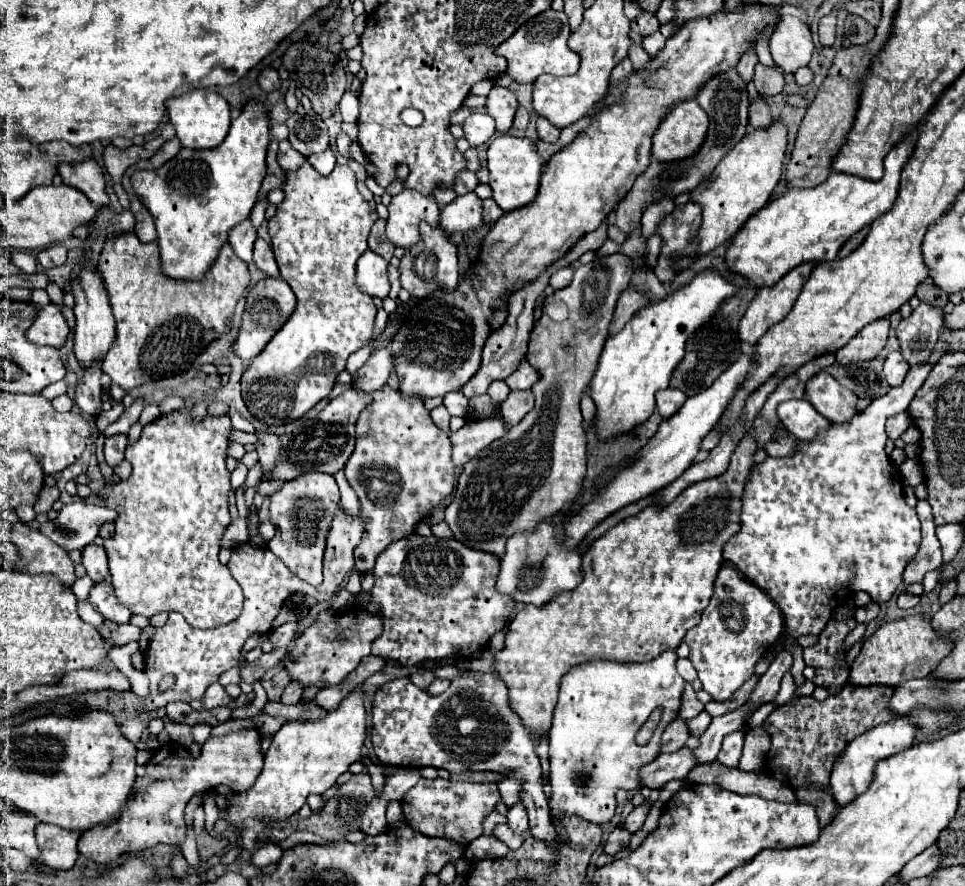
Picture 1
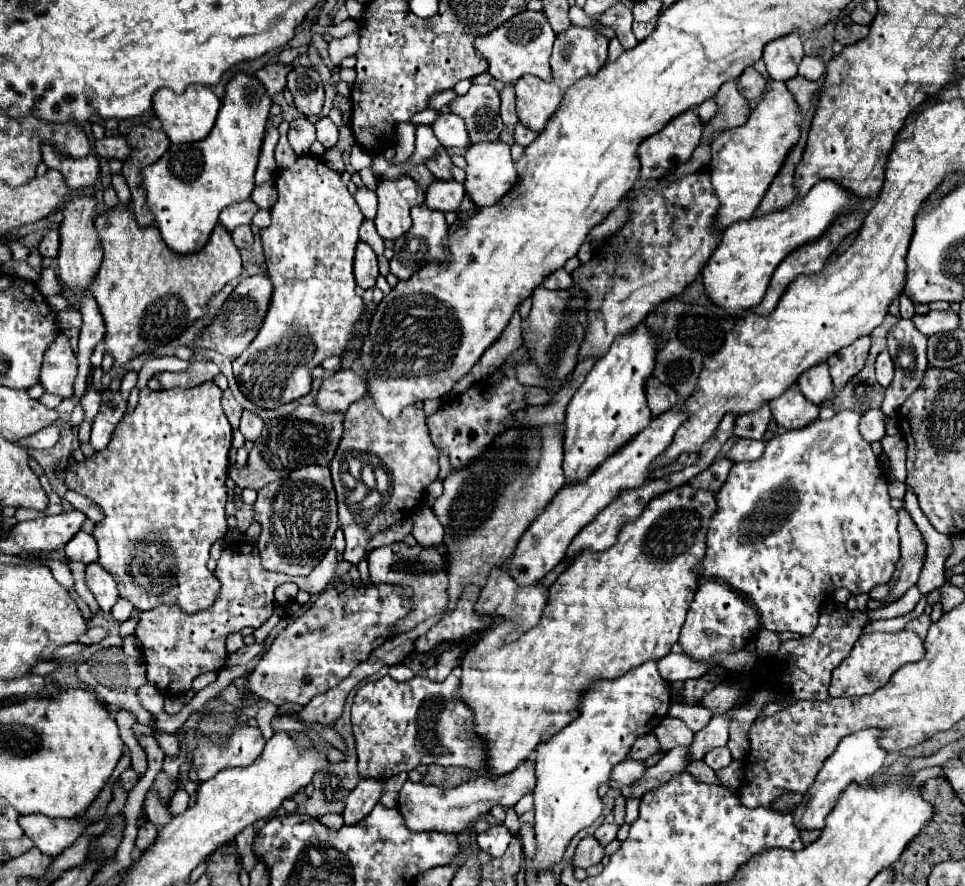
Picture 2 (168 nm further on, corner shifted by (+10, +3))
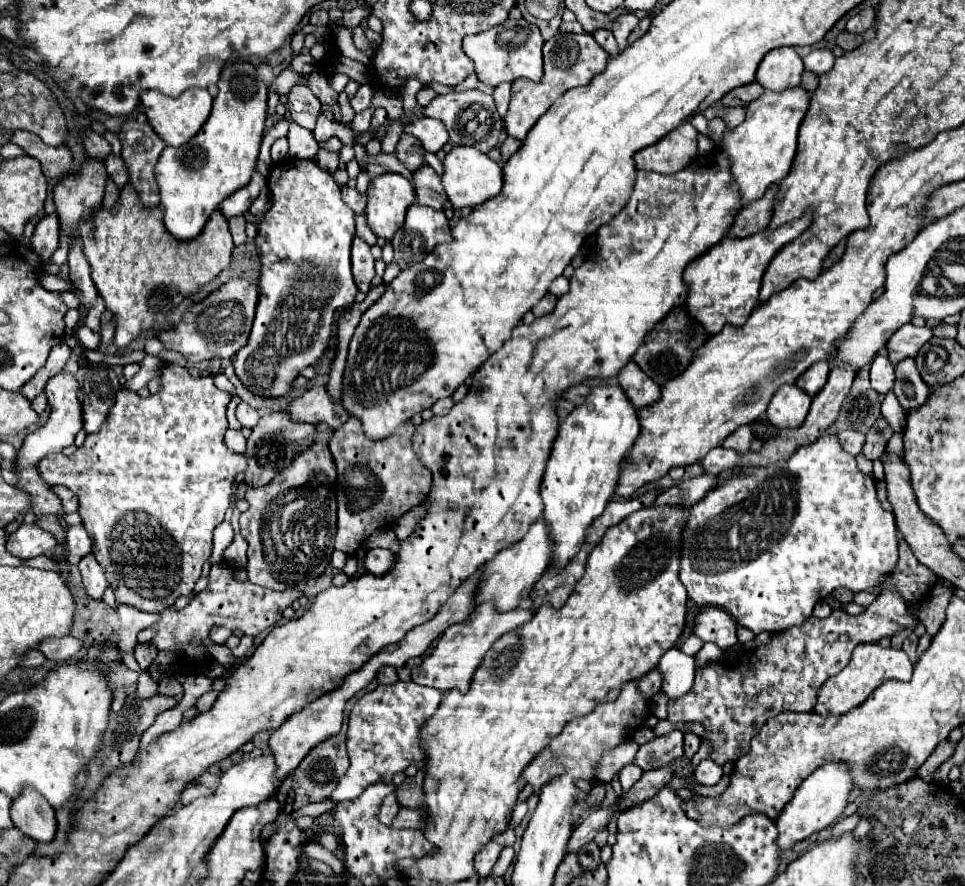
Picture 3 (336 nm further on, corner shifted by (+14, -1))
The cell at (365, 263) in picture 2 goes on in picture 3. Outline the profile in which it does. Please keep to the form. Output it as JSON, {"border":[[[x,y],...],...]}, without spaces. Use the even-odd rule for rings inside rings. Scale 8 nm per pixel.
{"border":[[[354,237],[352,241],[352,273],[358,289],[368,293],[370,281],[374,279],[374,257],[370,253],[370,245],[360,237]]]}

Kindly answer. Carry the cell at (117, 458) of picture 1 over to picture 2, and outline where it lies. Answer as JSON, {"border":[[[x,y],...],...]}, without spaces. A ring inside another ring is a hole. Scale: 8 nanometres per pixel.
{"border":[[[102,391],[100,393],[102,397],[102,405],[100,405],[100,411],[98,415],[94,417],[94,423],[92,423],[92,447],[96,451],[104,449],[104,445],[108,445],[118,421],[124,417],[124,411],[126,411],[126,405],[128,401],[122,397],[120,391]]]}

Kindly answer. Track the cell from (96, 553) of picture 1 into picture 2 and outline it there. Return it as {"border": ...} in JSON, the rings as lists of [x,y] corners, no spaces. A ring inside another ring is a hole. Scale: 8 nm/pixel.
{"border":[[[80,531],[76,533],[76,537],[72,537],[72,541],[68,541],[68,545],[64,547],[66,555],[70,559],[76,559],[76,561],[82,561],[82,563],[92,563],[96,561],[98,557],[98,547],[96,547],[96,539],[86,533],[86,531]]]}

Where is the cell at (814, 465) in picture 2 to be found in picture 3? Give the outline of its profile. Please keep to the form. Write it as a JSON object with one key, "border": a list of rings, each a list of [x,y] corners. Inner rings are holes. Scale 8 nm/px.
{"border":[[[826,431],[822,433],[822,437],[818,437],[814,443],[810,445],[802,445],[798,447],[788,459],[770,463],[766,467],[752,467],[744,473],[738,475],[730,475],[722,485],[718,485],[716,489],[712,489],[702,501],[698,501],[692,507],[692,515],[686,523],[684,529],[684,541],[682,541],[682,563],[680,563],[680,581],[684,583],[688,597],[704,607],[704,605],[716,605],[726,609],[742,627],[754,631],[756,635],[762,631],[768,633],[780,633],[788,627],[794,625],[802,625],[810,615],[814,605],[828,597],[834,589],[838,587],[846,587],[854,593],[860,591],[870,591],[876,593],[880,583],[892,573],[892,569],[898,563],[898,539],[896,539],[896,523],[894,523],[894,515],[890,511],[884,511],[878,497],[876,497],[876,481],[868,475],[864,475],[858,465],[856,459],[850,453],[844,453],[844,449],[840,447],[838,435],[834,431]]]}

